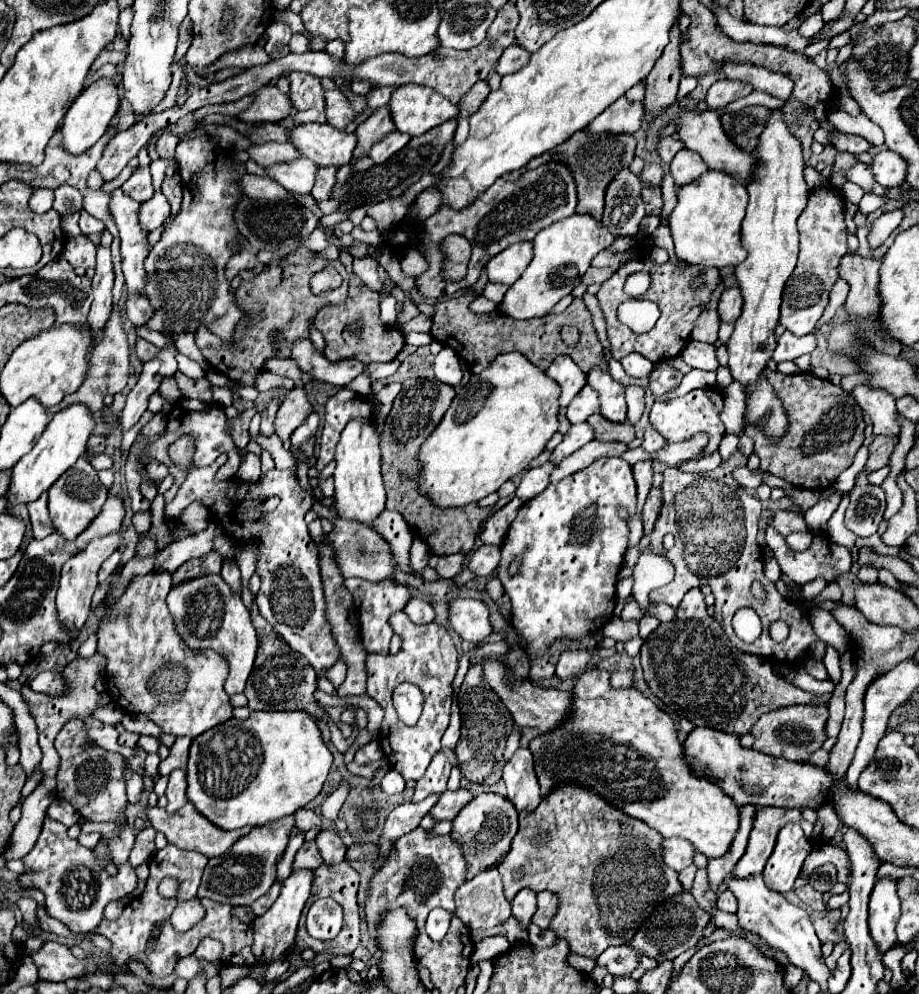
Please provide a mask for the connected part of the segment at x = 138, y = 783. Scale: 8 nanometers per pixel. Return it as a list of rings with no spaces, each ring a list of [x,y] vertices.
[[[127,767],[125,779],[127,779],[127,799],[135,805],[135,803],[139,803],[141,793],[143,793],[143,777],[137,775],[135,771],[131,771],[131,769]]]

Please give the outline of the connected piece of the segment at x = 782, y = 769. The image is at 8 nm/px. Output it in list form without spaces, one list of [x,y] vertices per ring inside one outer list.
[[[695,727],[683,741],[685,761],[695,775],[717,783],[739,807],[743,805],[775,805],[775,807],[819,807],[825,791],[833,785],[833,777],[821,767],[769,757],[755,749],[745,749],[737,735],[711,727]]]

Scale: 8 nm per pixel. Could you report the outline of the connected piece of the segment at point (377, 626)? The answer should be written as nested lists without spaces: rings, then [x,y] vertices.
[[[345,579],[345,587],[353,595],[354,608],[359,613],[360,639],[363,641],[363,647],[373,653],[387,655],[389,653],[389,641],[393,633],[387,633],[389,617],[405,607],[405,603],[411,599],[409,589],[405,585],[399,585],[395,581],[383,579],[381,583],[369,583],[363,579]]]

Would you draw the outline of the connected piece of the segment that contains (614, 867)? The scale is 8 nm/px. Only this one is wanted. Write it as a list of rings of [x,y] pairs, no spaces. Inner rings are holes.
[[[561,783],[561,787],[555,787],[549,791],[549,795],[541,797],[537,811],[529,811],[529,815],[525,815],[525,811],[521,813],[519,831],[509,853],[501,859],[497,869],[503,877],[505,897],[509,901],[525,887],[537,887],[539,891],[547,889],[555,893],[559,897],[559,911],[553,917],[553,931],[557,937],[563,937],[569,943],[571,951],[597,959],[607,947],[629,943],[637,933],[637,927],[641,927],[657,903],[683,893],[677,873],[663,863],[661,841],[663,837],[647,823],[617,811],[617,807],[611,807],[609,801],[601,799],[601,795],[597,795],[591,787],[579,787],[579,783]],[[547,829],[553,835],[549,847],[535,847],[533,837]],[[517,871],[523,871],[519,879],[513,877]]]

